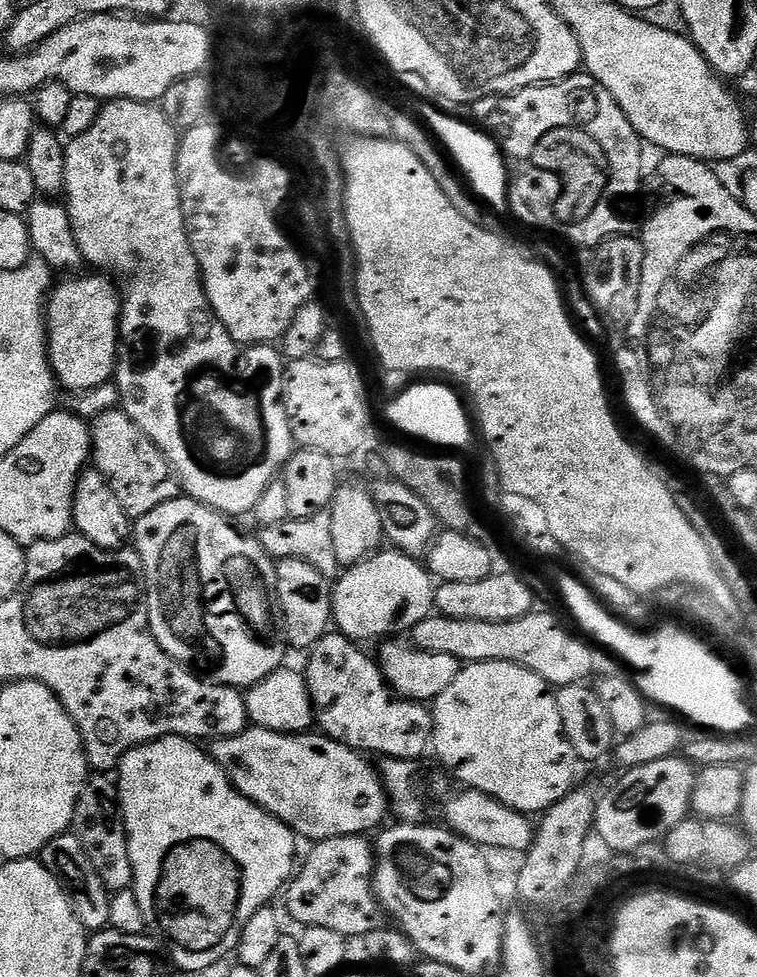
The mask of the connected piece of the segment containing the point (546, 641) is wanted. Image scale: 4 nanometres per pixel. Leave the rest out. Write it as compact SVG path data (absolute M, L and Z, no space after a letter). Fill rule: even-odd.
M533 610L510 622L474 622L447 620L430 614L411 630L410 640L415 647L430 654L450 654L464 664L478 662L514 662L538 674L550 686L578 684L587 681L596 660L592 652L576 636L571 636L548 612Z

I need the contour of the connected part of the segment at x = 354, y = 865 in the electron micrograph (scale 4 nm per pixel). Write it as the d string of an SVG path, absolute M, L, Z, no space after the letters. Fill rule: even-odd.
M363 835L359 836L339 836L338 838L330 838L329 840L321 840L311 845L312 853L308 857L303 857L302 863L299 865L298 871L293 875L290 883L286 888L286 896L288 892L288 912L294 919L300 923L300 926L304 928L321 928L322 930L334 930L338 934L342 934L345 938L349 938L354 935L368 934L374 931L375 928L381 927L385 923L386 913L383 908L380 907L380 903L376 901L376 891L372 888L372 877L374 875L374 869L376 867L376 858L374 855L374 848L371 843L368 844Z

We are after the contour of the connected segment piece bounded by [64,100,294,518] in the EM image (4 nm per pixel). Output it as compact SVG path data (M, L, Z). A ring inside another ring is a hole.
M114 100L105 103L98 114L98 122L86 130L86 134L71 137L66 144L66 186L64 196L73 227L74 239L81 251L85 265L93 264L93 269L115 278L122 285L122 303L120 305L120 355L116 366L114 383L120 390L122 410L137 424L145 434L162 450L162 454L172 465L176 477L180 479L181 489L191 499L202 502L215 512L222 512L229 518L255 513L258 498L283 473L284 465L294 451L294 441L290 422L284 405L284 370L286 361L272 346L241 346L230 338L226 326L216 316L210 306L204 289L204 279L198 266L198 258L190 246L188 227L184 221L180 183L178 182L178 154L180 153L181 133L166 118L166 114L155 103L143 100Z

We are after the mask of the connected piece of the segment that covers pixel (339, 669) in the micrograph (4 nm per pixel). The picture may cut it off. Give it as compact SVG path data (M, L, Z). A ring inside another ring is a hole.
M329 634L316 643L311 649L308 660L306 679L312 695L312 706L316 709L315 723L320 724L319 731L332 740L342 742L355 752L369 754L373 752L376 758L390 760L420 760L429 755L432 744L432 713L423 703L402 700L380 671L379 663L363 652L361 645L347 636Z

